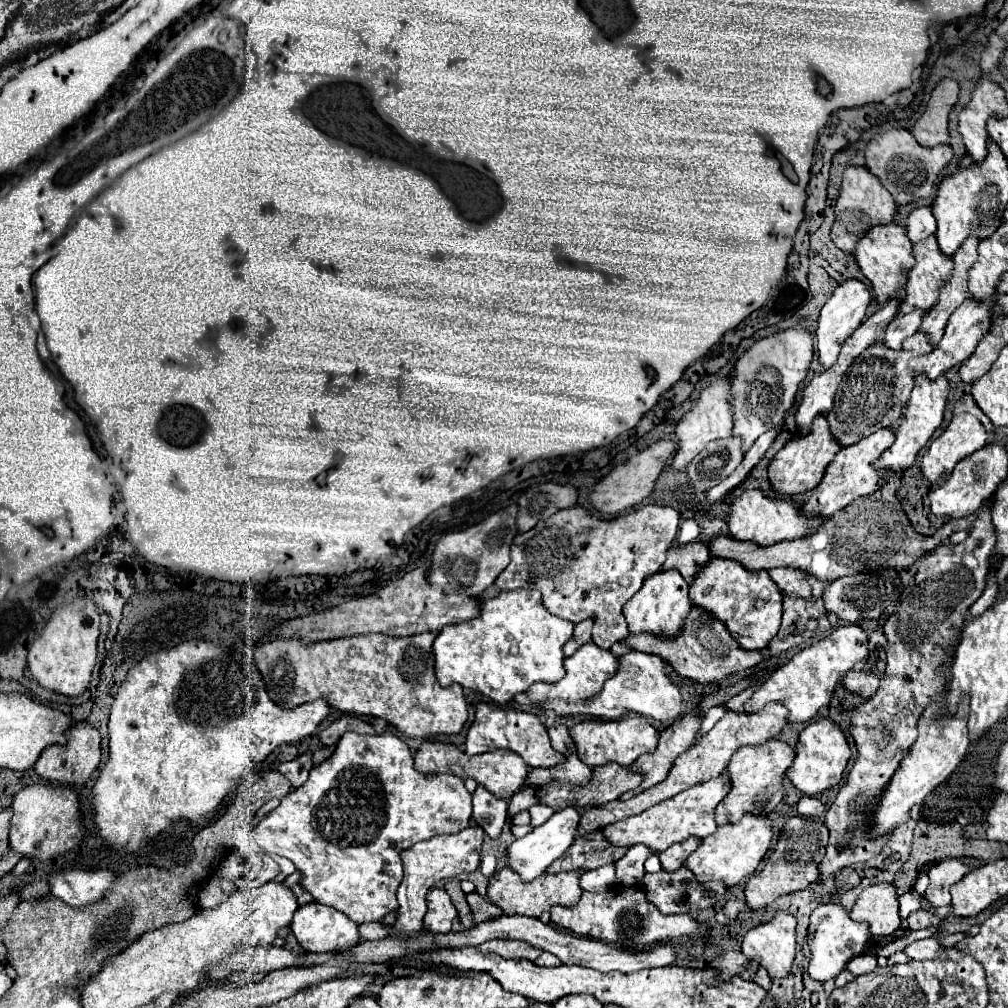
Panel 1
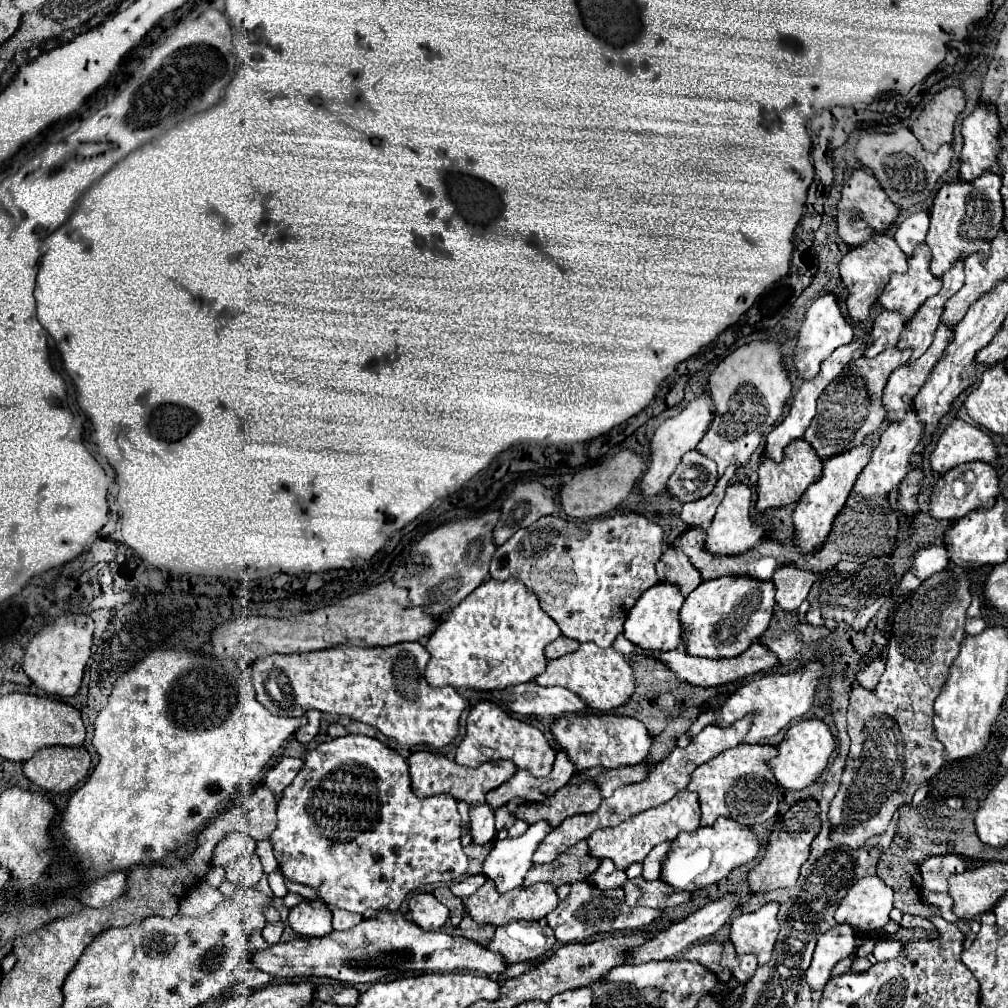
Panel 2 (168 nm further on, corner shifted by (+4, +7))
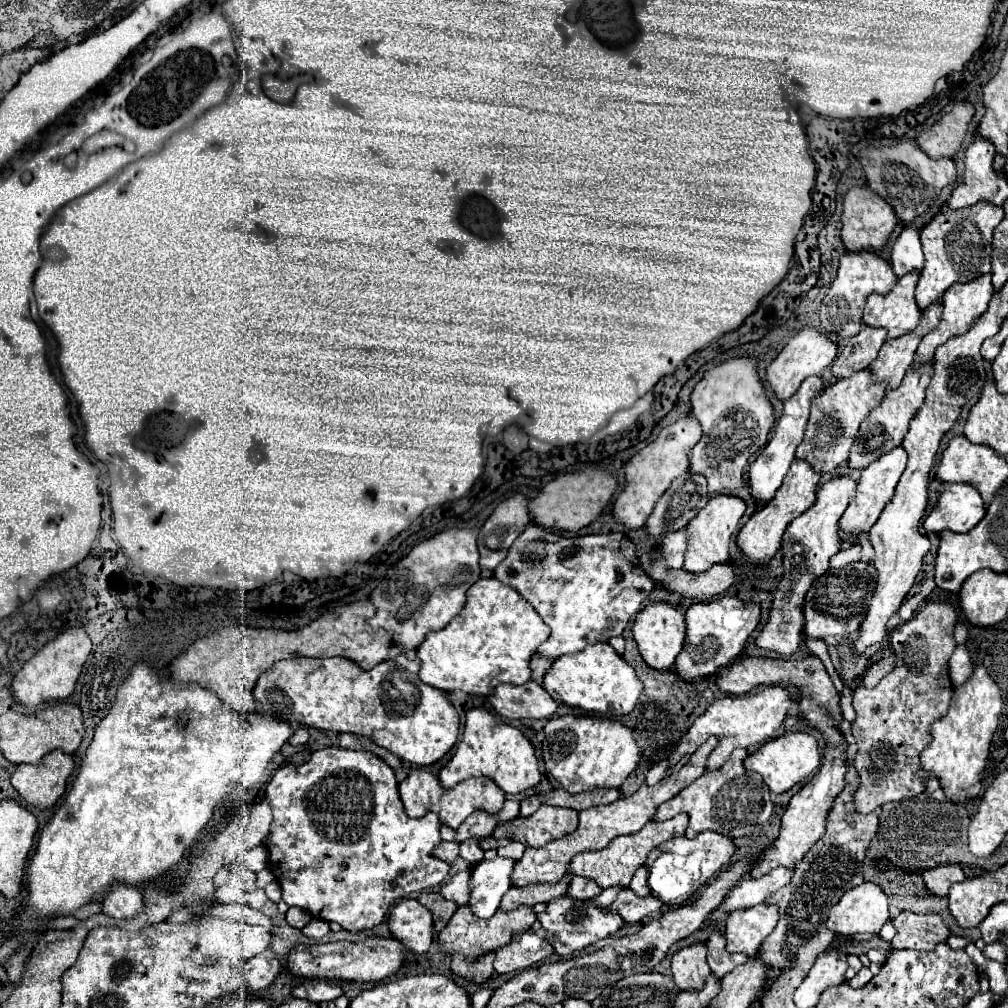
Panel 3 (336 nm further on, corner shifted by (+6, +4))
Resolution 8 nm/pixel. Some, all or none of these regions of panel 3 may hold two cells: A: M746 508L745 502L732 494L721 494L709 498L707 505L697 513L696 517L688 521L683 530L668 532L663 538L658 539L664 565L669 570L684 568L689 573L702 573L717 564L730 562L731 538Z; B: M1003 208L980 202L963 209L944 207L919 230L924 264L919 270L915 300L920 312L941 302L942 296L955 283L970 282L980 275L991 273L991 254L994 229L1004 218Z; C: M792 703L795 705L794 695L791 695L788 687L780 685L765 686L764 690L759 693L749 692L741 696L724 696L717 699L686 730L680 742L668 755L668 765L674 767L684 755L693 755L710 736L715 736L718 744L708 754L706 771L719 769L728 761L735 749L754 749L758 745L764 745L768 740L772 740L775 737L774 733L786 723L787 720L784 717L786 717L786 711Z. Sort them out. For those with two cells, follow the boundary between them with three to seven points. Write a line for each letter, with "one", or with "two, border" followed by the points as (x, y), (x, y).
A: two, border (684, 529), (686, 546), (683, 554), (683, 567)
B: one
C: one

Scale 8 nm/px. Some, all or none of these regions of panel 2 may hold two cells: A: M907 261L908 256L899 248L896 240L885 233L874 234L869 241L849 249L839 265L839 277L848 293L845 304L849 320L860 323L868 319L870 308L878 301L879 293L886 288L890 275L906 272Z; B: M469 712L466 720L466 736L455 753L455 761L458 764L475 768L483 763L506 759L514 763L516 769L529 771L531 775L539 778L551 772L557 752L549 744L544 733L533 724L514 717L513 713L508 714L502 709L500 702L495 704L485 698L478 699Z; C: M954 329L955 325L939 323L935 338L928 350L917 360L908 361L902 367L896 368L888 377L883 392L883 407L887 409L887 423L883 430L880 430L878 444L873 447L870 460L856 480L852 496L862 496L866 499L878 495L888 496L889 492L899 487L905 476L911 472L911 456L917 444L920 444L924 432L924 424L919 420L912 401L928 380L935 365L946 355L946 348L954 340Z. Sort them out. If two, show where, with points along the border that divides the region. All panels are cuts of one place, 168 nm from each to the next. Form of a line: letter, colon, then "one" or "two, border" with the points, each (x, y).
A: one
B: one
C: two, border (911, 404), (900, 418), (887, 423)

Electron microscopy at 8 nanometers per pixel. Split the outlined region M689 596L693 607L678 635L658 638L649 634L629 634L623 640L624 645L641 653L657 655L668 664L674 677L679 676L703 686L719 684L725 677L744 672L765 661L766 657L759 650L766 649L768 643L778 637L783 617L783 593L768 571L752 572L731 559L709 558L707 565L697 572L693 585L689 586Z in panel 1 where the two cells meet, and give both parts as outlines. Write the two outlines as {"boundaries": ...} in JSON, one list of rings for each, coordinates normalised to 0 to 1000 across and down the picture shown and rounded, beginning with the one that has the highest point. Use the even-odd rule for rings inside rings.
{"boundaries":[[[[703,554],[701,561],[696,562],[691,567],[688,580],[684,581],[684,591],[688,601],[694,602],[720,621],[725,633],[728,633],[734,644],[740,646],[760,644],[762,638],[772,632],[777,612],[777,588],[760,565],[746,567],[725,555]]],[[[689,601],[687,602],[673,630],[665,633],[653,633],[653,631],[644,629],[624,629],[618,638],[625,641],[627,645],[652,650],[663,659],[669,672],[674,671],[697,681],[706,678],[713,679],[719,672],[750,662],[760,654],[756,650],[756,646],[734,644],[717,618]]]]}

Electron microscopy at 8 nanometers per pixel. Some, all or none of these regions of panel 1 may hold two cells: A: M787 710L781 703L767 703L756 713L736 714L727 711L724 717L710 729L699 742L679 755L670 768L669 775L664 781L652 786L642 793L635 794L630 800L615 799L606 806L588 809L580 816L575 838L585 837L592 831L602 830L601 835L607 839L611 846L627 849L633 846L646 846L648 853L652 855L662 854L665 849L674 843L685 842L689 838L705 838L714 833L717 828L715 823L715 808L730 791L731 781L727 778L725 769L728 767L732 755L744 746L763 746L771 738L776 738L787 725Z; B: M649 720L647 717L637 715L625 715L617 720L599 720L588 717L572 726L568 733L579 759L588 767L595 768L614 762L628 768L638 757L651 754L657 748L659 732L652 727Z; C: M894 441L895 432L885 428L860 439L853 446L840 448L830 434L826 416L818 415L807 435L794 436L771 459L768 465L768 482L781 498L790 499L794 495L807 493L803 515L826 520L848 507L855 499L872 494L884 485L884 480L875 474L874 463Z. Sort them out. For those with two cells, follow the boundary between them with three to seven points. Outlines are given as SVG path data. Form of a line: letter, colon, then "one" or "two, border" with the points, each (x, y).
A: two, border (724, 772), (697, 785), (681, 790), (637, 814), (627, 816), (607, 825), (602, 830)
B: one
C: two, border (840, 448), (827, 465), (817, 485), (806, 492)

